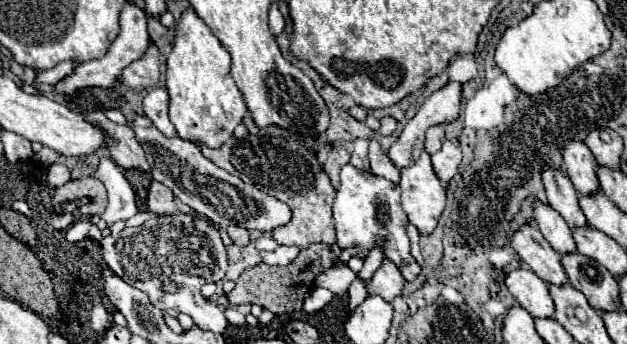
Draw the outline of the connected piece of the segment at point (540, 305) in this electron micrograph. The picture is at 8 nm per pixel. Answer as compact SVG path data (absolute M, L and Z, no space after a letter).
M520 266L506 274L504 284L508 286L510 294L526 308L534 318L550 318L554 316L554 302L548 294L548 286L540 280L530 268Z

